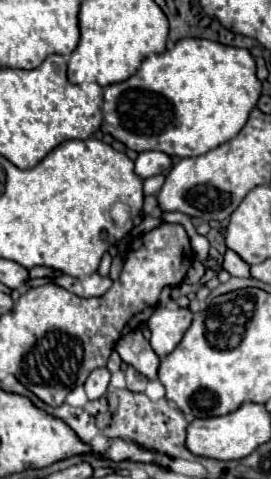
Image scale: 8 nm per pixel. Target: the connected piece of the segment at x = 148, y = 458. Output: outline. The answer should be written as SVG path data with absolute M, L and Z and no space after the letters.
M120 438L112 440L112 446L108 448L108 452L104 452L104 456L108 456L110 460L134 460L134 462L154 462L154 452L136 446L134 442L124 442Z

